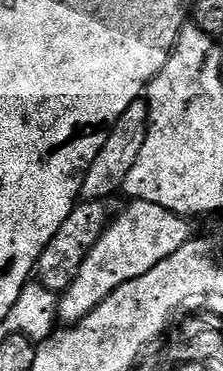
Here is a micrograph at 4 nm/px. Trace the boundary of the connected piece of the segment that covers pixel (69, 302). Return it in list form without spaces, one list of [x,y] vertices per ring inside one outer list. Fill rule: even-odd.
[[[139,199],[125,205],[127,207],[123,209],[122,216],[113,220],[112,226],[99,239],[92,253],[88,253],[84,265],[80,265],[77,277],[70,282],[70,287],[61,292],[57,318],[63,324],[79,323],[116,289],[120,289],[120,285],[143,277],[192,239],[189,218],[171,215],[160,205]]]

